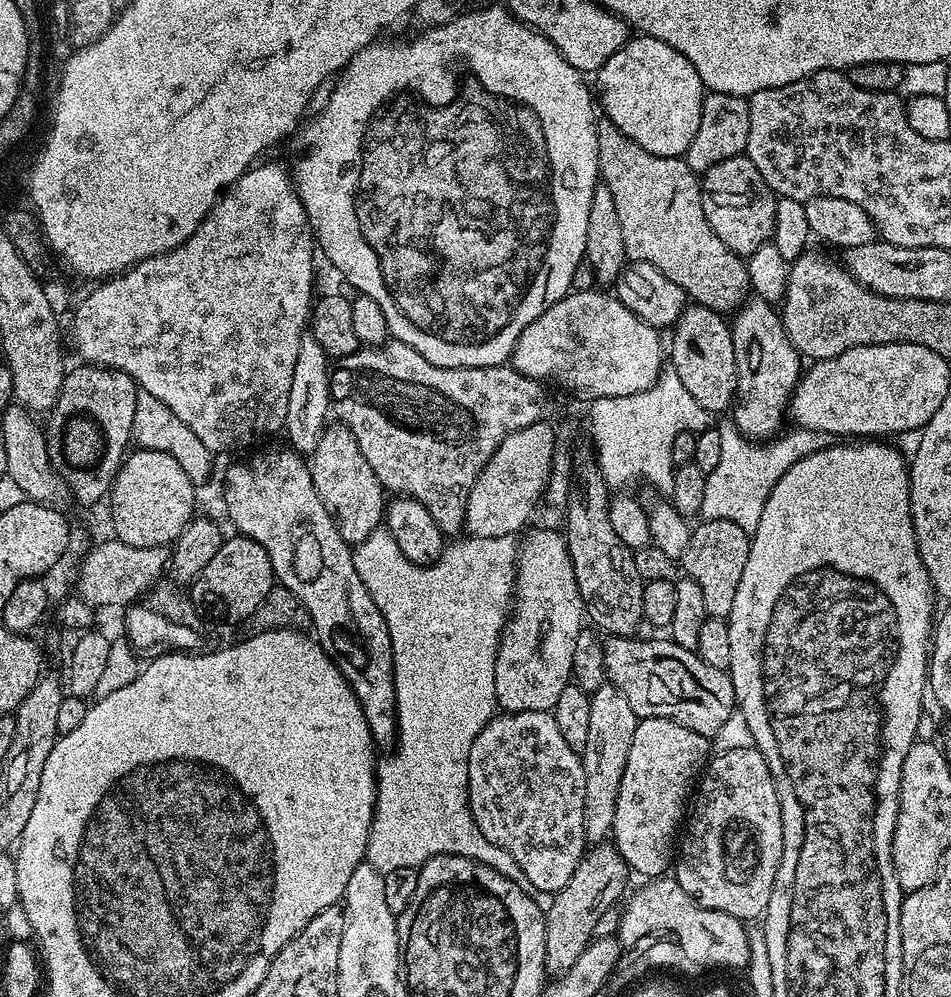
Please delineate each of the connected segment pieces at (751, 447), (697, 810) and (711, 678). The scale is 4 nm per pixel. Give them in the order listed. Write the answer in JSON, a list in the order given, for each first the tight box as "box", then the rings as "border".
[{"box":[699,422,834,534],"border":[[[731,422],[721,423],[719,430],[722,455],[718,466],[707,472],[706,491],[702,497],[699,515],[705,520],[734,522],[734,526],[742,526],[742,530],[749,534],[758,530],[762,510],[766,510],[766,502],[774,486],[778,486],[778,478],[782,478],[782,474],[786,474],[786,470],[790,470],[794,462],[824,448],[831,448],[834,443],[833,436],[822,430],[806,430],[799,426],[793,427],[793,432],[785,431],[763,442],[744,436]]]},{"box":[674,746,783,922],"border":[[[754,746],[746,750],[716,752],[699,777],[690,815],[678,840],[678,855],[674,860],[676,883],[704,908],[713,908],[745,922],[759,921],[768,910],[783,845],[780,799],[764,755]]]},{"box":[604,636,737,737],"border":[[[608,636],[604,640],[604,665],[610,683],[626,694],[638,718],[666,718],[703,736],[715,737],[726,718],[737,711],[731,676],[725,670],[710,666],[693,649],[678,646],[670,638],[640,639]]]}]

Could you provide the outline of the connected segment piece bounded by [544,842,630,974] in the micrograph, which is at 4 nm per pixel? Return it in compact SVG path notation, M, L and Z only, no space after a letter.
M601 842L591 845L578 862L570 882L554 894L554 906L546 914L546 958L544 971L548 974L562 974L578 962L578 954L594 939L594 933L602 914L617 907L620 895L628 884L630 869L616 849L615 843Z

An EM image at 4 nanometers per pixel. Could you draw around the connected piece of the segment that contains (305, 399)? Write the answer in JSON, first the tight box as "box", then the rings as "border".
{"box":[283,334,330,454],"border":[[[306,334],[298,346],[298,359],[294,362],[294,378],[290,381],[290,402],[286,402],[286,422],[283,431],[288,432],[287,443],[301,454],[310,454],[318,446],[318,438],[330,420],[330,357],[311,334]]]}

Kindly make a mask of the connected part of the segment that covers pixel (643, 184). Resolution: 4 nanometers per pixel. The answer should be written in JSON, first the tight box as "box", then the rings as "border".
{"box":[596,118,750,314],"border":[[[607,118],[597,119],[596,137],[599,179],[614,194],[628,260],[650,262],[662,270],[670,282],[682,286],[689,301],[721,314],[735,313],[750,296],[748,265],[710,230],[702,210],[700,180],[687,159],[642,150]]]}

